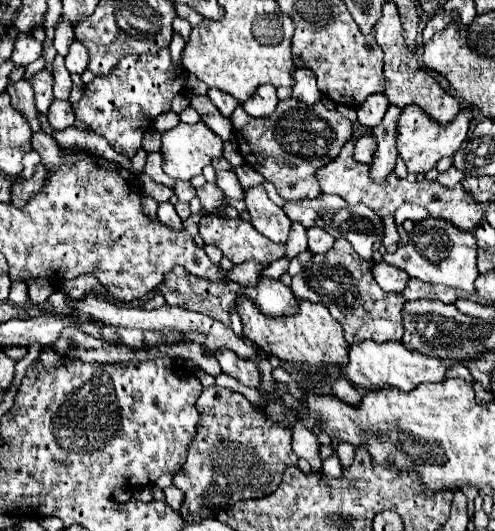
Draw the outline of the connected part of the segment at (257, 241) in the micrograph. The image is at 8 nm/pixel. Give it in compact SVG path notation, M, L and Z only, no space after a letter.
M204 216L200 220L200 236L206 244L214 244L232 264L242 264L246 260L258 260L262 264L272 264L286 256L286 246L272 240L264 240L248 220L242 218L220 218Z

